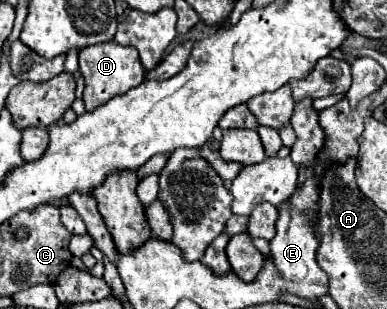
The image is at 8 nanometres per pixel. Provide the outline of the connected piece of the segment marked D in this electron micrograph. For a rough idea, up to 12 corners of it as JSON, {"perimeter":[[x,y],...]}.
{"perimeter":[[110,40],[78,52],[92,112],[136,88],[146,70]]}

